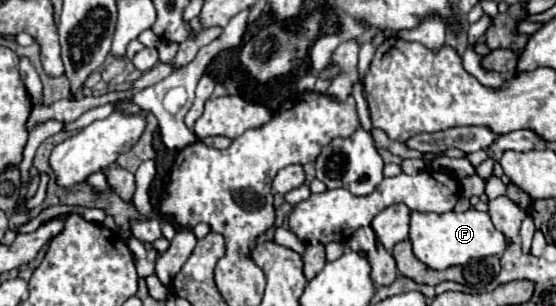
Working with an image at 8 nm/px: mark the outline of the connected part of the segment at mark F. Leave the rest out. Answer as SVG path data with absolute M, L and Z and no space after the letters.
M474 208L456 214L420 214L412 212L410 220L410 242L414 246L414 254L430 268L450 268L456 264L466 264L472 258L496 256L506 250L506 236L498 232L488 216L488 212L478 212Z

